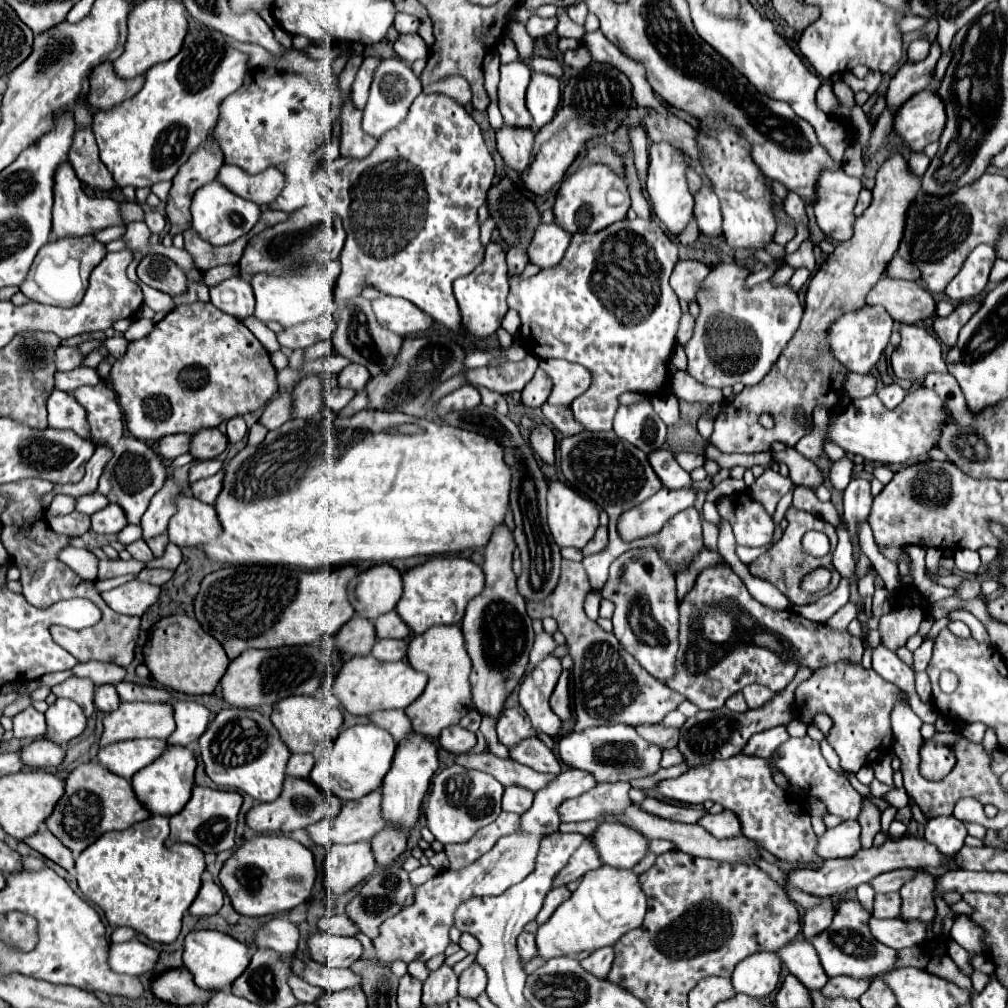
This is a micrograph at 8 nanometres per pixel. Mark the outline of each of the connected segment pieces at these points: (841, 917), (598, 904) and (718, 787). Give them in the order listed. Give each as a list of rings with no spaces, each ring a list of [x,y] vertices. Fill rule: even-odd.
[[[843,901],[831,927],[825,929],[819,937],[811,939],[811,945],[817,949],[821,965],[829,977],[847,975],[855,979],[875,979],[881,973],[887,973],[895,967],[897,951],[879,943],[869,931],[871,915],[857,901]]]
[[[603,865],[595,871],[589,871],[579,881],[579,887],[573,891],[571,899],[561,903],[555,913],[543,925],[539,925],[537,955],[543,959],[553,959],[613,947],[627,931],[637,929],[643,923],[645,909],[647,897],[641,893],[637,875],[633,871]]]
[[[739,753],[723,761],[707,761],[677,779],[661,781],[657,785],[657,793],[689,805],[699,805],[709,799],[713,803],[721,803],[741,819],[743,835],[755,839],[775,857],[787,863],[799,863],[803,867],[817,869],[823,865],[823,859],[815,853],[817,835],[813,833],[811,817],[801,809],[799,803],[791,801],[787,793],[775,785],[771,777],[771,765],[763,757],[749,757]]]

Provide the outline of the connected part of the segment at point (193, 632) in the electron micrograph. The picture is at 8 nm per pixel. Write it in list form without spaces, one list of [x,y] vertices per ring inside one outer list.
[[[171,615],[157,621],[149,637],[149,649],[143,651],[143,659],[155,681],[189,695],[213,693],[229,665],[229,657],[219,641],[211,639],[211,635],[201,629],[199,621],[187,615]]]

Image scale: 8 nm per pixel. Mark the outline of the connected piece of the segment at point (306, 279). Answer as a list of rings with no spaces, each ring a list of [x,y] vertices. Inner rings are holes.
[[[329,261],[321,269],[309,275],[301,277],[271,277],[271,275],[255,275],[251,279],[253,291],[255,291],[255,317],[263,323],[275,321],[283,327],[293,327],[311,319],[317,319],[319,315],[333,309],[333,293],[335,293],[335,281],[341,273],[339,261]]]

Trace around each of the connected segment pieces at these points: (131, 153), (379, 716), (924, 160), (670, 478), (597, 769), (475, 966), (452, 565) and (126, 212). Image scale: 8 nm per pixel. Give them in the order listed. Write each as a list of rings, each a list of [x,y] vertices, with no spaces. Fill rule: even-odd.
[[[193,25],[183,41],[183,49],[167,63],[159,63],[147,71],[147,79],[139,95],[109,111],[97,111],[93,117],[93,131],[99,145],[101,161],[111,171],[115,183],[119,187],[133,185],[139,189],[173,179],[177,169],[209,137],[209,131],[211,127],[215,127],[215,121],[219,117],[219,105],[223,97],[235,93],[243,85],[249,71],[247,63],[249,55],[233,49],[223,33],[205,25]]]
[[[403,709],[375,711],[369,719],[371,719],[371,723],[375,723],[375,725],[383,727],[387,733],[391,733],[395,743],[401,743],[413,731],[413,725],[411,725],[411,721]]]
[[[911,151],[911,155],[909,155],[909,167],[911,167],[913,173],[917,173],[917,175],[923,175],[923,173],[927,171],[929,161],[931,161],[931,159],[929,159],[923,151]]]
[[[657,449],[649,455],[649,463],[657,477],[663,481],[669,489],[681,489],[691,485],[689,473],[675,461],[675,453],[669,449]]]
[[[605,725],[581,733],[573,731],[559,739],[557,749],[565,765],[589,771],[597,781],[631,781],[655,775],[661,769],[661,749],[655,743],[643,741],[643,737],[629,725]]]
[[[473,961],[459,975],[459,995],[463,995],[463,997],[475,999],[479,993],[485,991],[485,985],[487,985],[487,973],[483,971],[483,967],[477,961]]]
[[[431,557],[427,563],[417,565],[403,573],[403,595],[401,595],[395,611],[403,619],[403,623],[407,627],[411,627],[413,635],[425,633],[431,625],[459,625],[465,615],[467,603],[483,591],[483,585],[485,585],[483,571],[473,561],[463,559],[463,557]]]
[[[123,199],[123,201],[119,201],[119,209],[121,209],[121,219],[125,221],[125,225],[143,219],[143,211],[137,203],[131,203],[131,201]]]

